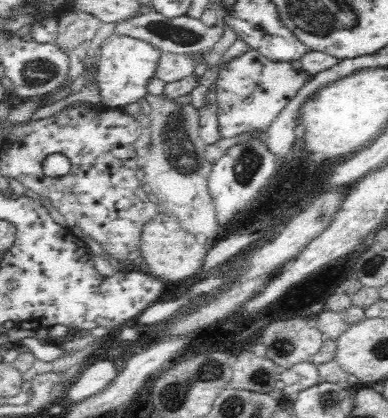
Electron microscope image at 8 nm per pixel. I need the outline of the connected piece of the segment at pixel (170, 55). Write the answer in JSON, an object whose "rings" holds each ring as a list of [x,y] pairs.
{"rings":[[[163,51],[156,69],[156,79],[165,83],[189,79],[200,59],[191,54]]]}

